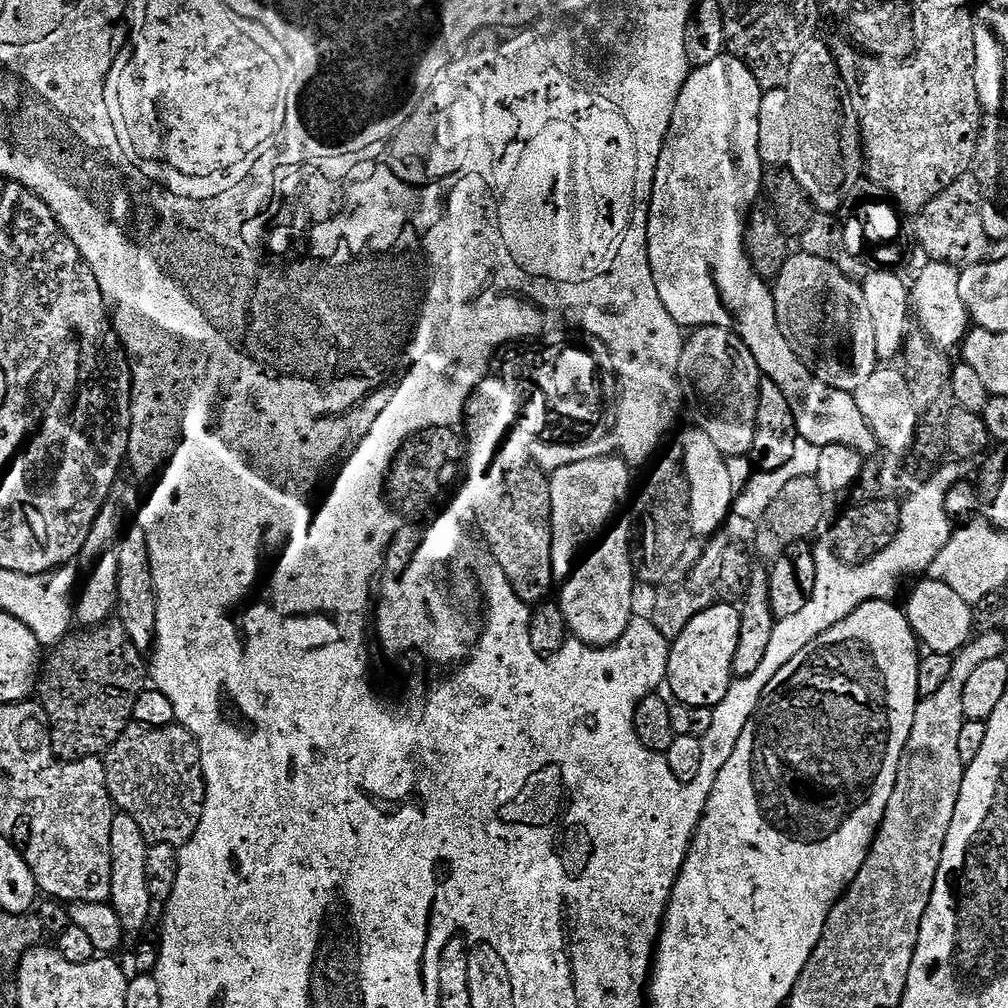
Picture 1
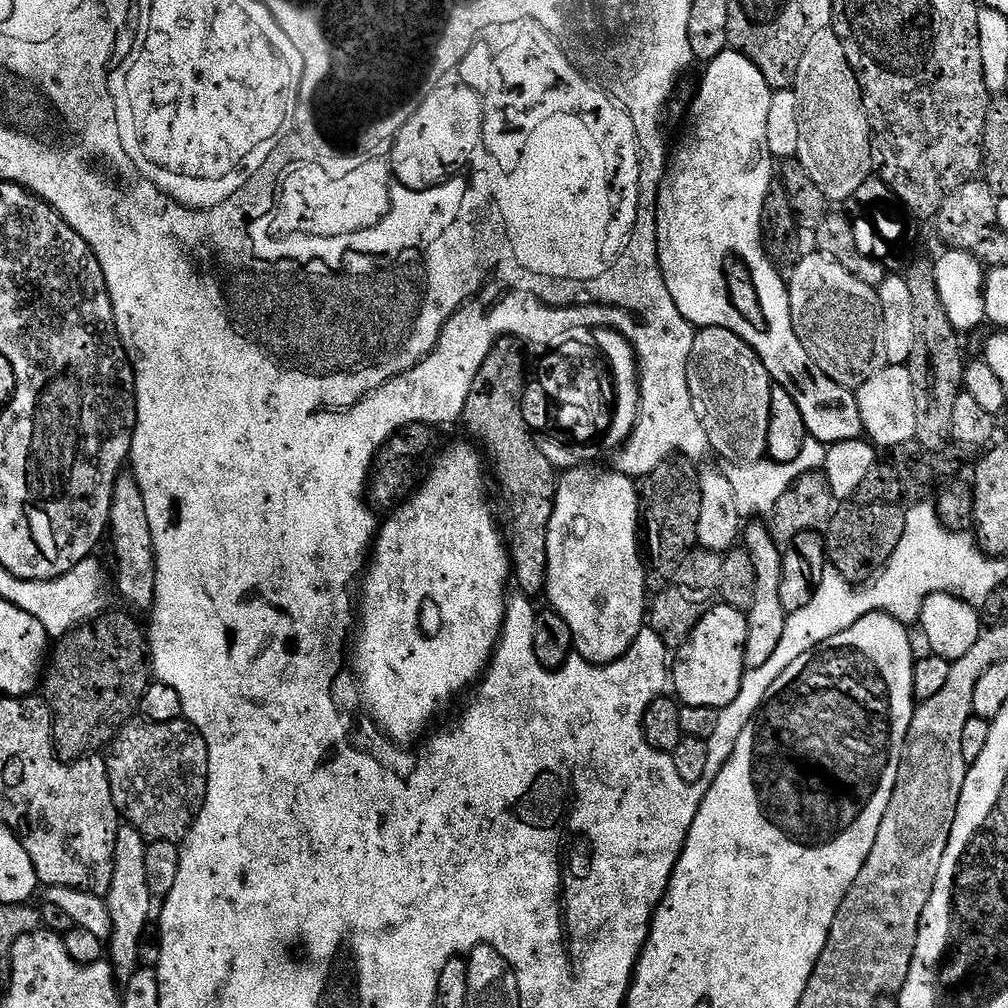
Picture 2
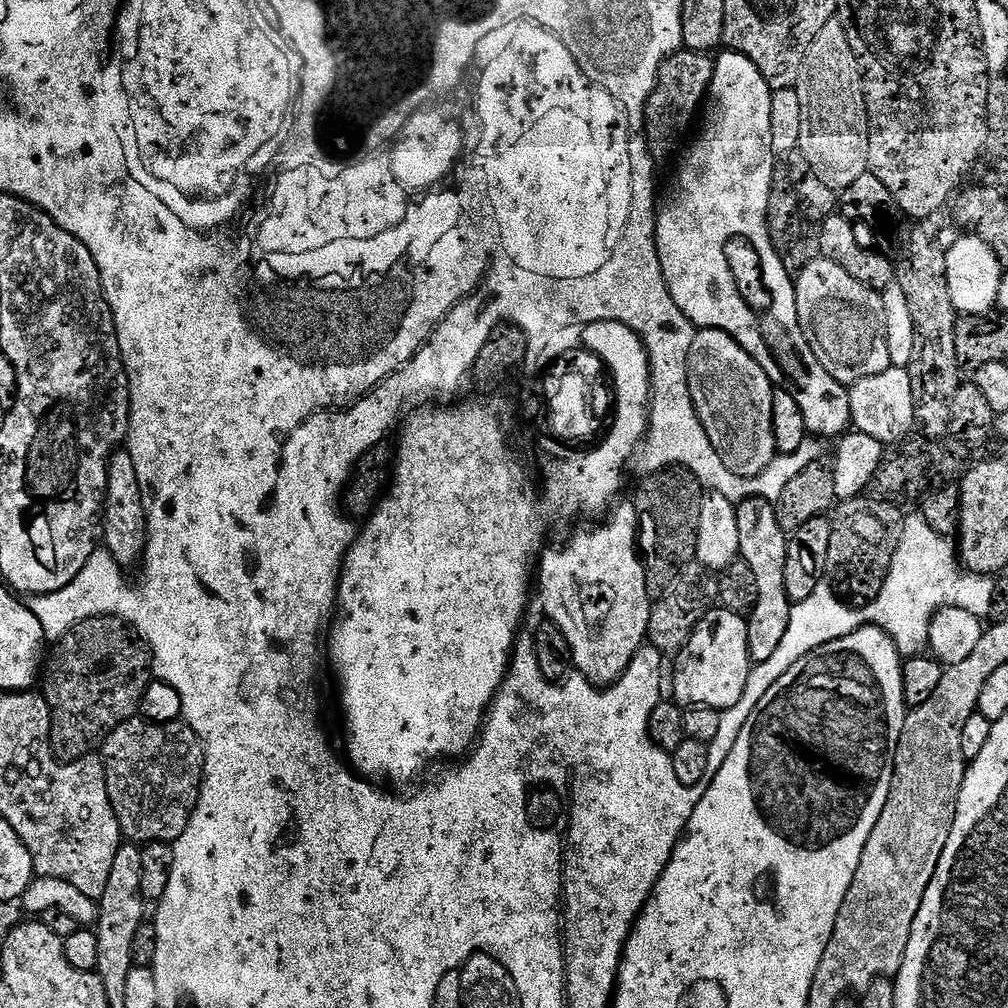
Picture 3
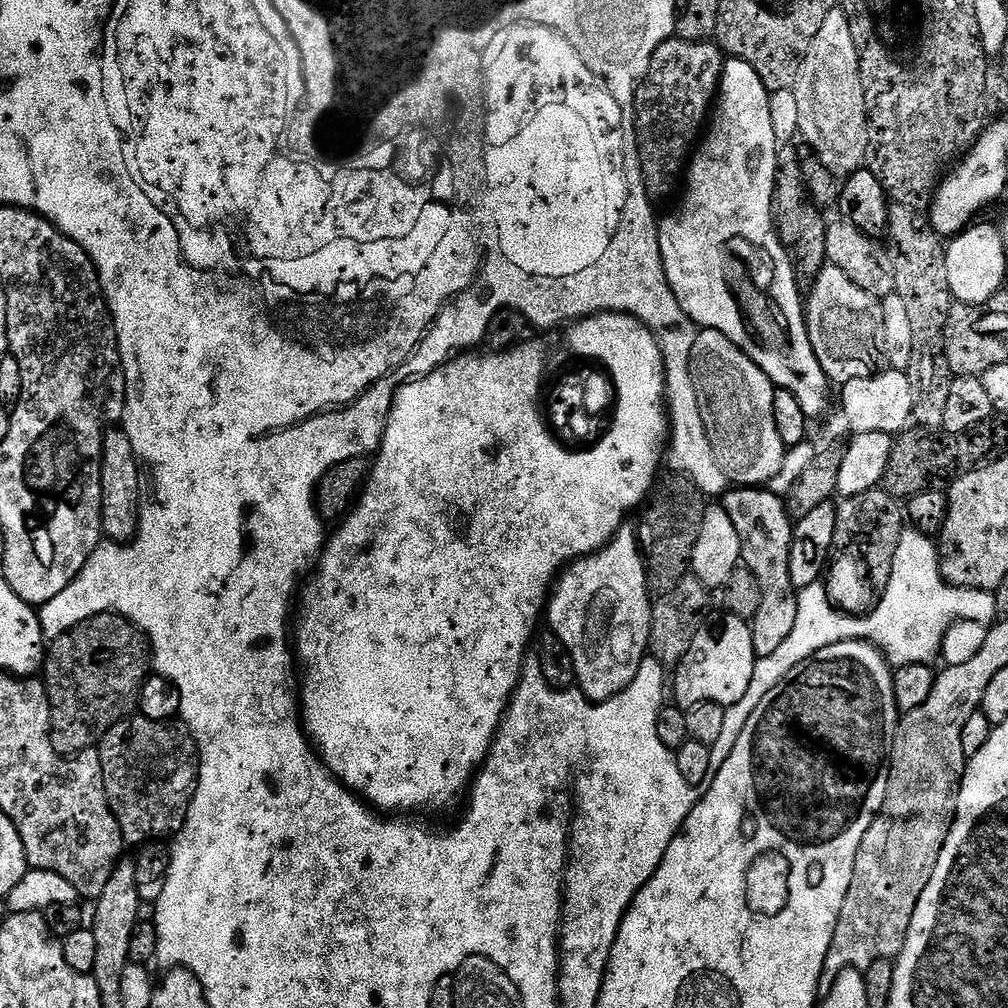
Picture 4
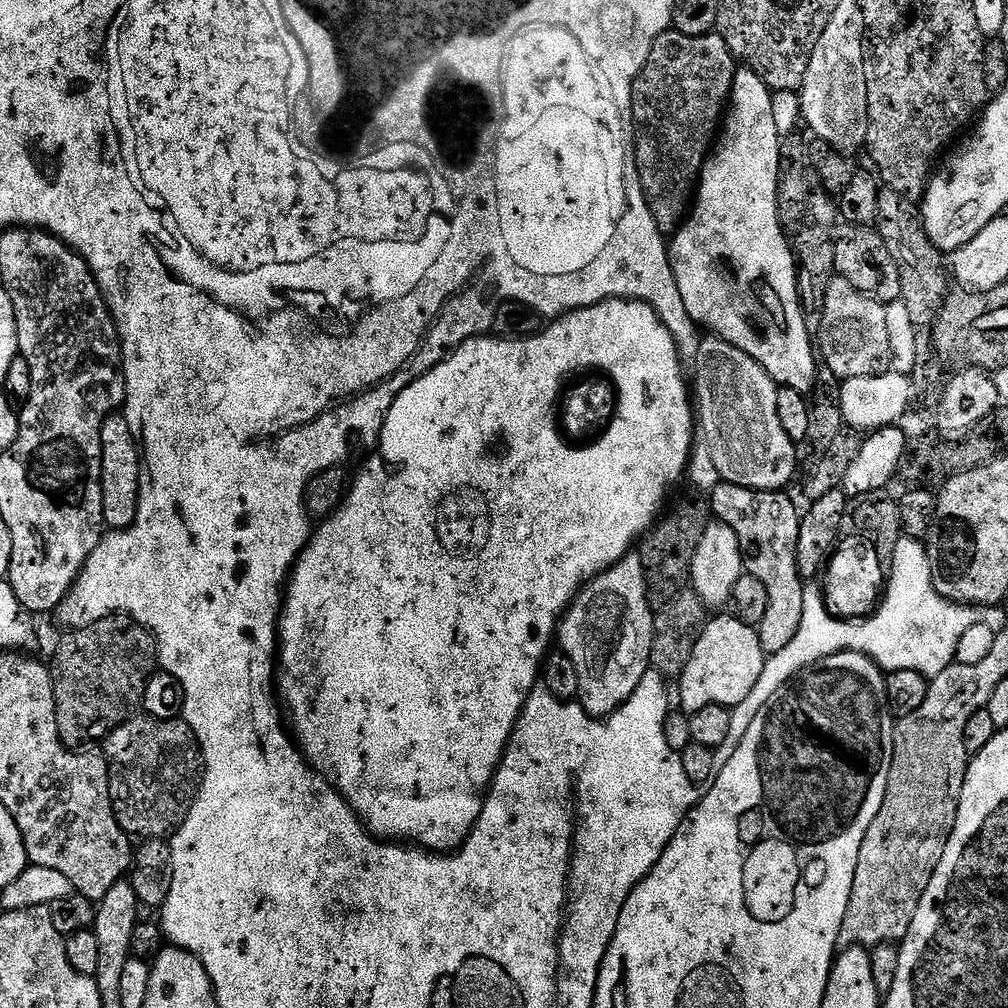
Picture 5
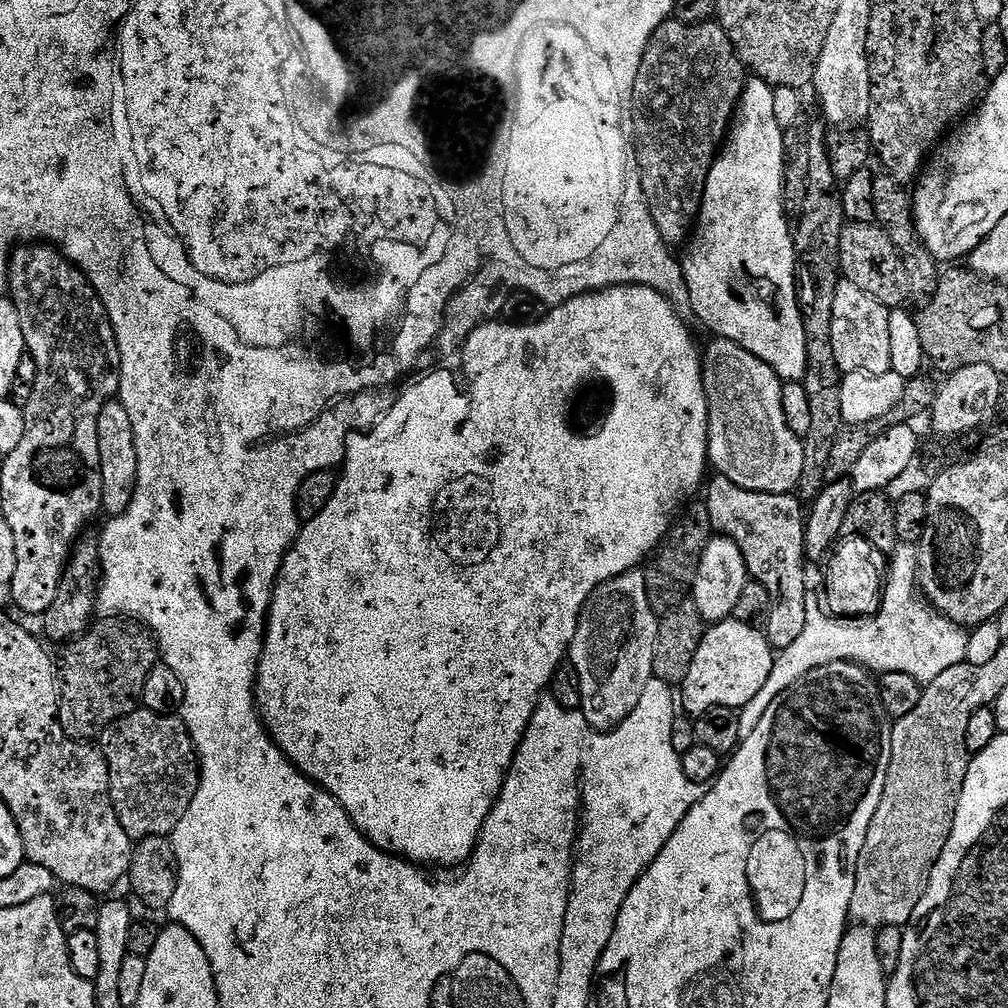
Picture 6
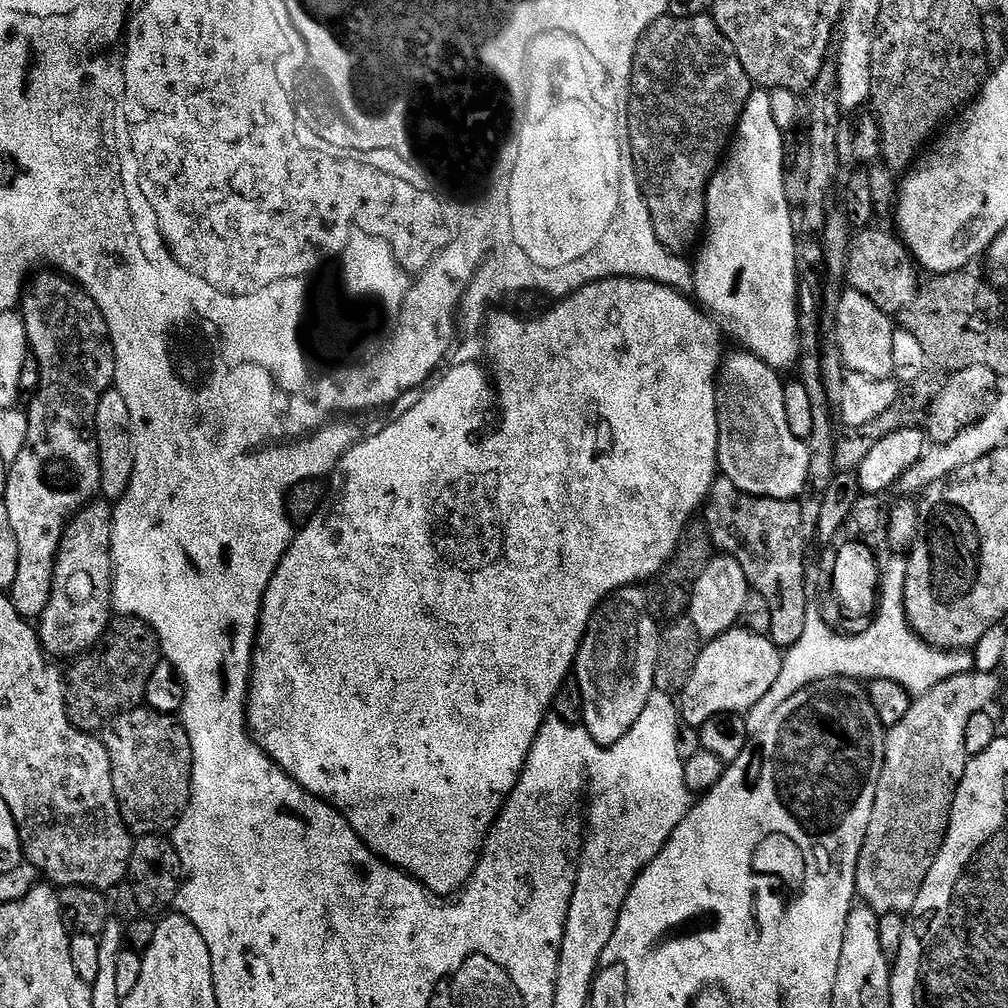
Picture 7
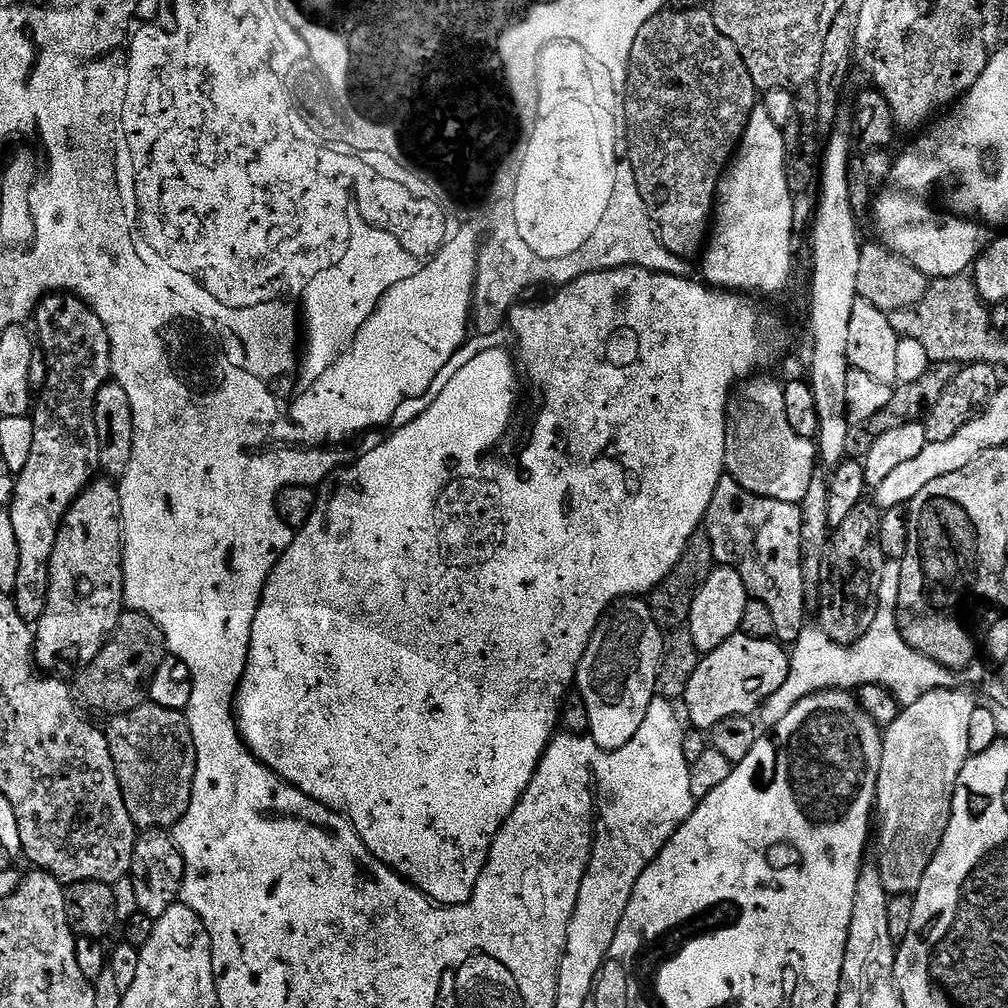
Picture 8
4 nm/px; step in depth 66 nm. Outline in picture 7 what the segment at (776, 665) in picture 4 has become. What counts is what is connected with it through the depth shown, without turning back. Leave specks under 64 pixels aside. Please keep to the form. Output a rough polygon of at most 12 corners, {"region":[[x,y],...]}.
{"region":[[907,559],[882,564],[880,612],[845,634],[819,611],[746,713],[749,733],[807,684],[890,678],[913,698],[976,667],[904,609]]}

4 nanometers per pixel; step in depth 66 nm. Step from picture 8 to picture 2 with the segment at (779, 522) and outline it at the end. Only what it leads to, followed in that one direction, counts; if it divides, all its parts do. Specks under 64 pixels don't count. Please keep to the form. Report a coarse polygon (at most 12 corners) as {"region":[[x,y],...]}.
{"region":[[767,523],[743,529],[756,589],[747,609],[745,669],[782,638],[782,548]]}

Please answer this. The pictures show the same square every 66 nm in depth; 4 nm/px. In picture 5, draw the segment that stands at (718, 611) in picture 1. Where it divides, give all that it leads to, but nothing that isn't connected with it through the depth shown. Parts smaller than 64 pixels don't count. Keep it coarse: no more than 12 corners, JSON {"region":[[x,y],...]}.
{"region":[[705,624],[678,677],[680,704],[735,709],[758,686],[759,631]]}

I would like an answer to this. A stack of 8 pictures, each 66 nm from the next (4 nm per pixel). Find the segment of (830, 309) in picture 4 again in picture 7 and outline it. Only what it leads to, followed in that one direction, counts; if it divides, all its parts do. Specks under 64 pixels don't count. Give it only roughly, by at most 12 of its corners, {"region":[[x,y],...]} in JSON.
{"region":[[866,294],[840,296],[841,362],[893,379],[893,317]]}

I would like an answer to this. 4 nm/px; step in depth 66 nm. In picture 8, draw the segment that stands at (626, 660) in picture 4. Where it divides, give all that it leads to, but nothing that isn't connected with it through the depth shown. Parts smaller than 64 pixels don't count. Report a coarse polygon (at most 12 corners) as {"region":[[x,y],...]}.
{"region":[[617,600],[576,671],[595,747],[629,744],[657,699],[665,633]]}

